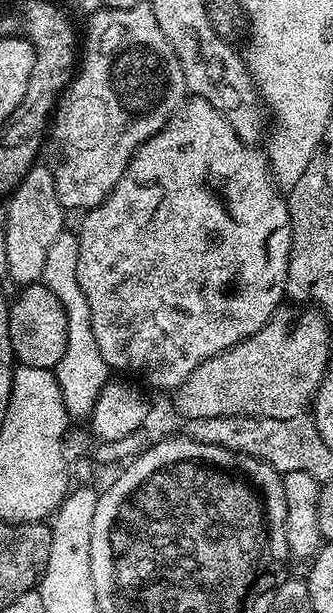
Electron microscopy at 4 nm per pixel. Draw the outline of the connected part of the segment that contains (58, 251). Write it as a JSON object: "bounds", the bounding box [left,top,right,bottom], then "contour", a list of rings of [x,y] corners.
{"bounds":[40,231,110,420],"contour":[[[65,231],[58,236],[51,245],[50,252],[46,253],[40,282],[48,286],[51,293],[58,297],[66,313],[66,351],[54,368],[64,408],[73,420],[85,420],[91,416],[99,394],[110,380],[110,368],[102,357],[102,349],[98,349],[98,341],[94,341],[94,329],[90,325],[90,305],[82,293],[82,285],[78,285],[78,239],[79,236],[71,231]]]}

